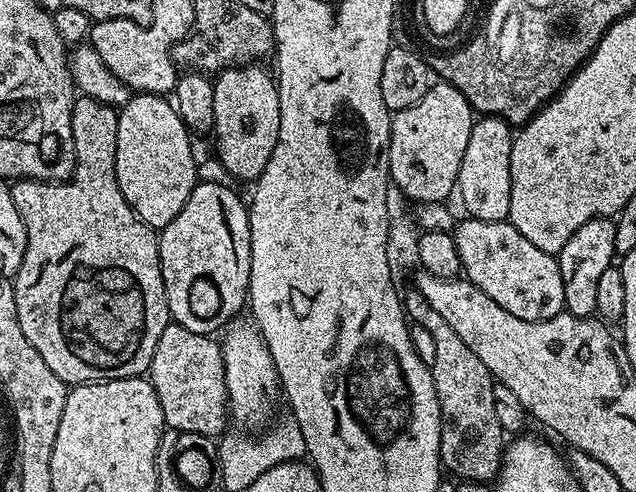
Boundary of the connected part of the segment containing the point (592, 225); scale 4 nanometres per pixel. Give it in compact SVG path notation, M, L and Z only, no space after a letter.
M599 216L584 223L579 230L574 230L570 242L566 242L566 246L562 246L562 250L558 254L562 270L562 294L564 295L565 312L575 316L595 317L597 315L598 282L602 278L602 273L613 267L617 256L615 219Z

